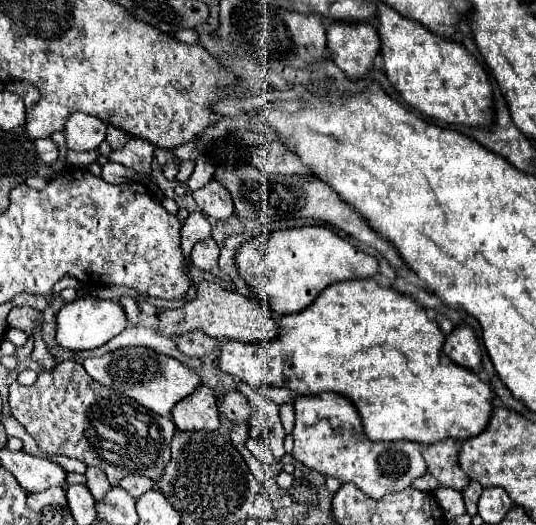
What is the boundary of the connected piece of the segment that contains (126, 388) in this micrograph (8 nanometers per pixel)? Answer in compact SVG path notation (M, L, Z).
M125 347L125 349L105 353L103 357L89 357L83 361L83 367L103 387L121 391L125 397L135 399L149 411L163 417L171 417L173 405L185 399L187 395L191 395L201 383L193 369L185 367L177 359L165 357L147 347Z

